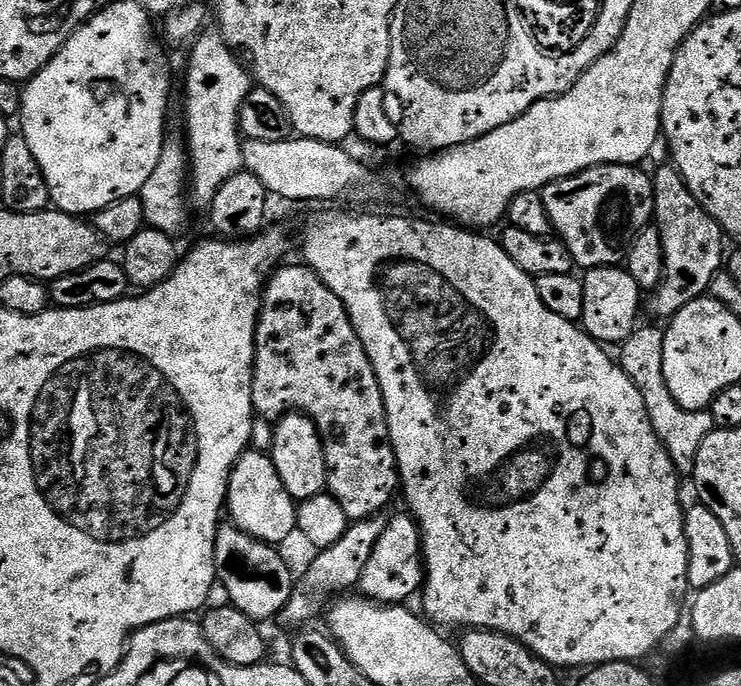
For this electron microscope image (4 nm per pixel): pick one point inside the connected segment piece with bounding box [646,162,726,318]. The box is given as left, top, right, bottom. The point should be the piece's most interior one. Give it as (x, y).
(693, 241)

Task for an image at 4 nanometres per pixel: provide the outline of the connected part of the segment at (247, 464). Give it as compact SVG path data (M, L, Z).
M249 450L232 467L232 474L228 477L226 512L232 515L229 516L231 523L241 532L261 540L263 544L280 546L291 532L297 531L297 507L297 501L282 486L282 478L278 478L271 455Z

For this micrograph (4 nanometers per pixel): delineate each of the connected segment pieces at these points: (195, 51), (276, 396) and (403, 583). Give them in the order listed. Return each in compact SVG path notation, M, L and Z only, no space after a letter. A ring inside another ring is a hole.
M219 29L199 33L193 41L186 78L187 151L190 161L191 197L209 205L217 189L244 168L240 112L254 87L247 67L225 42Z
M297 262L297 264L290 265L289 268L287 266L277 268L269 276L267 284L264 285L264 299L260 301L260 321L256 327L256 366L252 370L252 411L259 419L269 422L281 420L282 417L289 414L299 414L311 420L312 425L320 434L320 441L324 444L324 457L328 467L327 491L336 499L338 506L342 506L342 510L346 510L346 518L349 522L379 517L384 512L383 508L391 502L392 495L395 492L397 495L400 475L396 471L396 455L390 442L384 399L382 390L378 386L378 378L374 374L374 366L350 322L346 306L340 301L338 294L334 294L334 290L330 290L330 286L326 286L326 282L322 282L322 278L318 278L318 274L303 263Z
M411 515L388 518L382 530L382 538L374 542L374 554L362 570L358 592L363 599L379 602L385 606L400 606L412 595L421 591L424 583L424 562L420 542L420 526Z

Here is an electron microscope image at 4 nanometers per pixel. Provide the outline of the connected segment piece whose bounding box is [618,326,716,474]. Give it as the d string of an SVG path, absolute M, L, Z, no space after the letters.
M637 327L629 340L619 345L618 363L620 369L638 386L642 398L646 402L646 414L650 414L650 422L670 458L674 462L676 471L681 474L691 474L696 465L698 450L702 442L716 428L716 423L712 417L711 411L705 410L695 412L686 410L674 402L674 394L666 386L666 378L662 374L662 346L664 345L664 328L644 328Z

